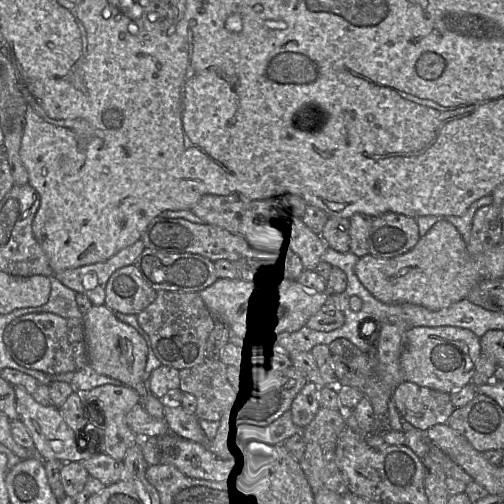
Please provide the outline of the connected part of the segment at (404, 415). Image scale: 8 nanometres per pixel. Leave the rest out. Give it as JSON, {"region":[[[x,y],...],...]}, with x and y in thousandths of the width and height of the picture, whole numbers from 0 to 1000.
{"region":[[[808,756],[784,768],[776,794],[798,835],[841,857],[865,841],[887,839],[905,812],[889,780]]]}

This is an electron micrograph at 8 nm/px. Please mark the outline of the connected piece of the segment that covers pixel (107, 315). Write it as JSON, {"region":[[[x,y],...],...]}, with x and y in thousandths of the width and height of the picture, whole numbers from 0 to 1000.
{"region":[[[183,605],[163,631],[175,704],[175,724],[196,742],[230,752],[268,772],[284,790],[294,778],[284,740],[292,688],[284,669],[258,645],[240,639],[208,605]]]}

